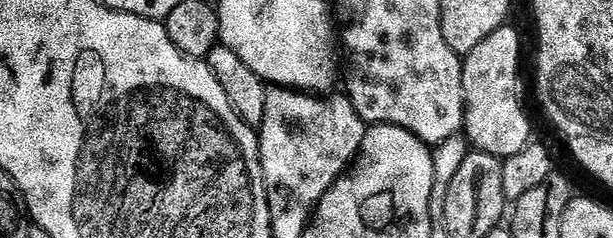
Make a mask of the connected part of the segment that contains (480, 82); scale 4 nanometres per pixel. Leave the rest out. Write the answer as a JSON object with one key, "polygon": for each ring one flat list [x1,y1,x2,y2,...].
{"polygon":[[502,26,496,32,492,32,488,40,480,40,480,44,476,44,476,48,472,48,472,52,465,55,462,63,465,137,475,151,491,154,503,160,516,156,516,152,524,152,524,148,532,142,530,122,526,119,526,110,522,107,521,96,518,95,518,65,522,62,522,38,512,26]]}

